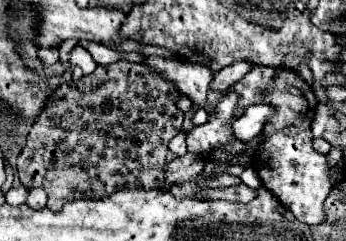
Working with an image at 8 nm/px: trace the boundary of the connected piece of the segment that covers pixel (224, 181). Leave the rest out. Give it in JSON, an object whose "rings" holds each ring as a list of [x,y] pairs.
{"rings":[[[220,173],[220,175],[212,177],[212,179],[208,179],[208,177],[202,175],[202,179],[204,179],[210,187],[230,187],[230,185],[238,185],[238,183],[240,183],[240,177],[232,177],[232,175],[228,175],[228,173]]]}

